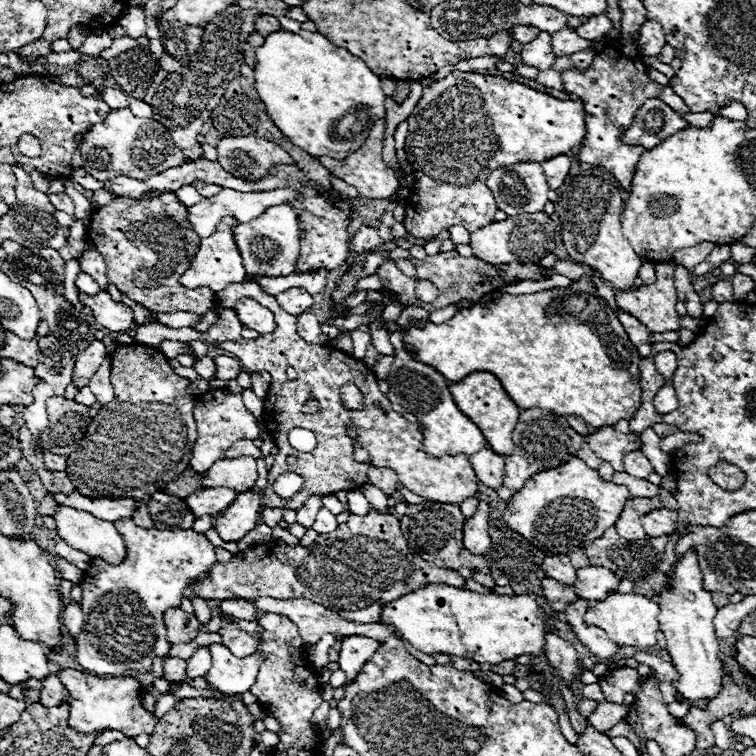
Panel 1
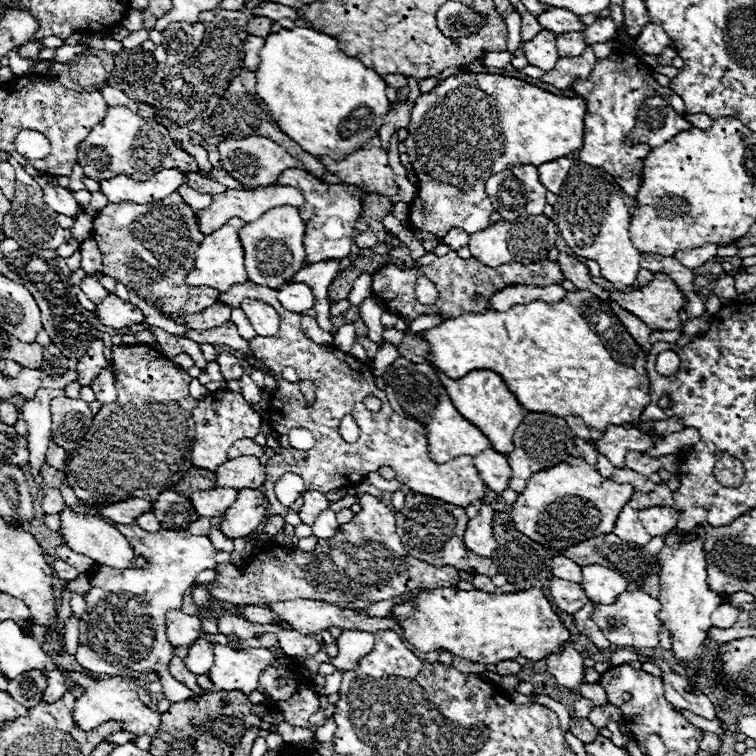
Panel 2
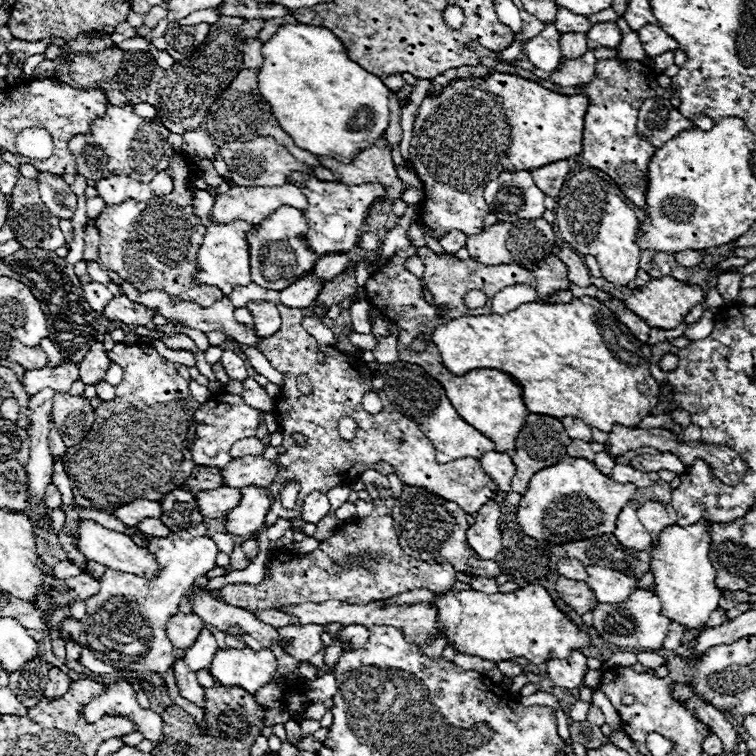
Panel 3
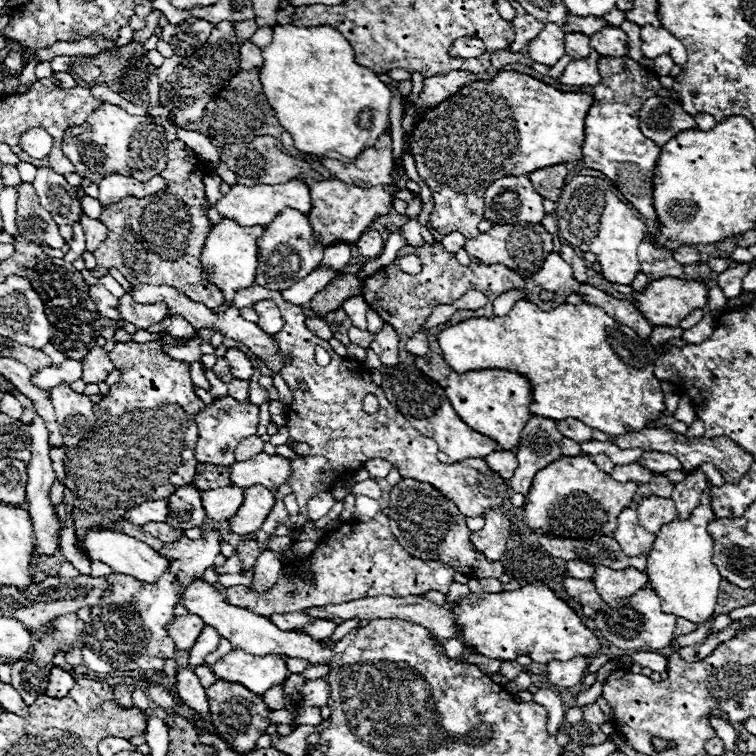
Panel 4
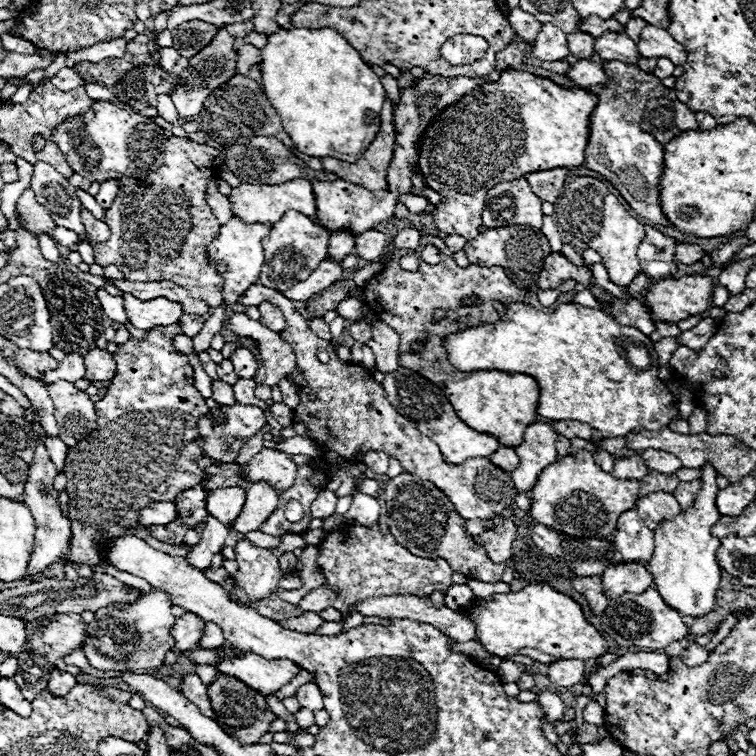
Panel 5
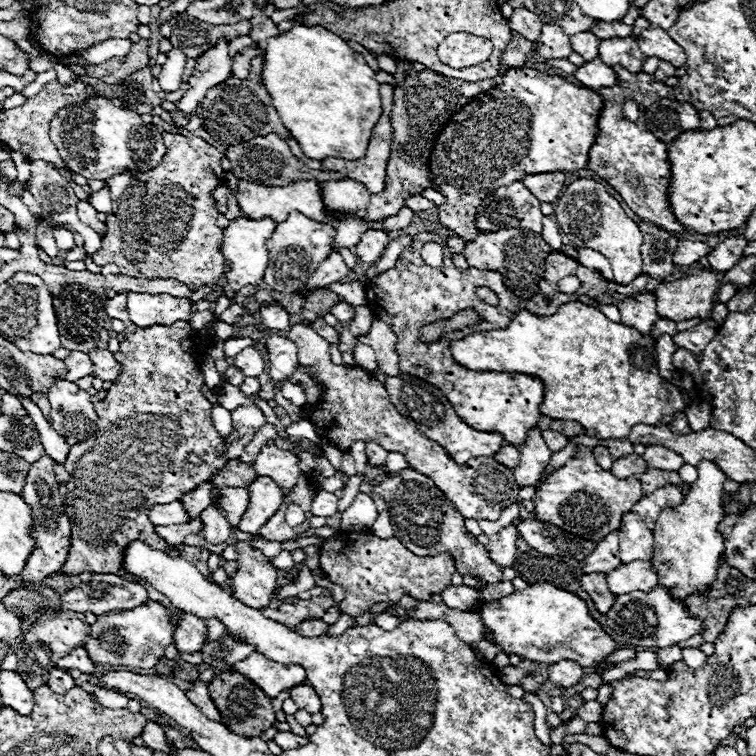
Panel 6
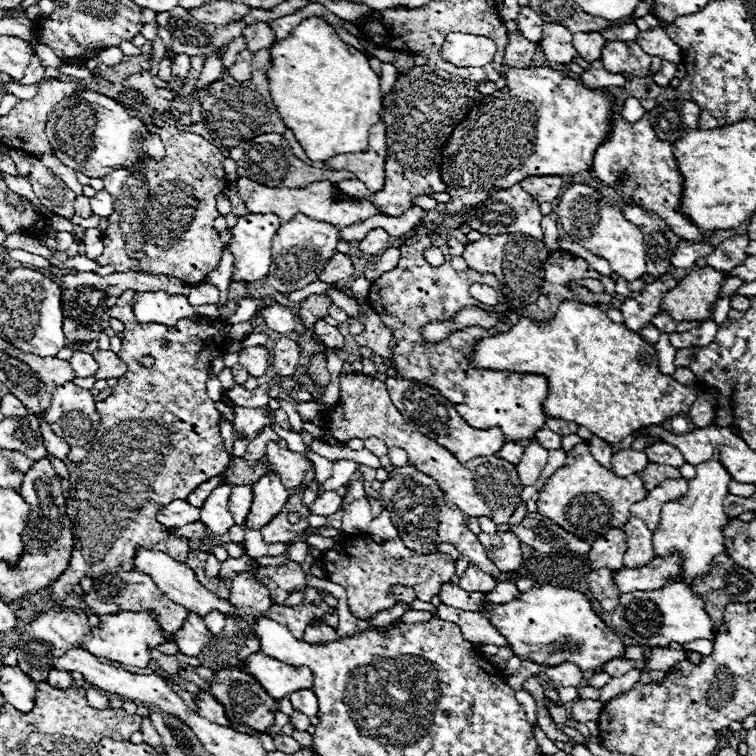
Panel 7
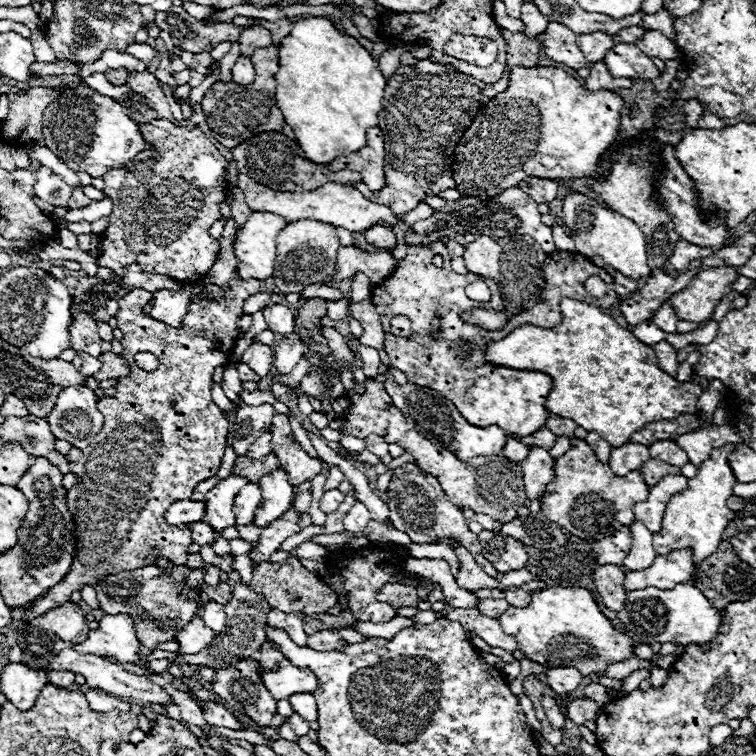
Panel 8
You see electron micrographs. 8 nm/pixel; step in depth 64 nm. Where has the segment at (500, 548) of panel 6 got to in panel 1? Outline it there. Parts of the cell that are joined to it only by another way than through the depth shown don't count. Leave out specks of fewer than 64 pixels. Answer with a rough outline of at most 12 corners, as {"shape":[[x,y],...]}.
{"shape":[[480,502],[476,514],[464,522],[464,546],[486,554],[490,506]]}

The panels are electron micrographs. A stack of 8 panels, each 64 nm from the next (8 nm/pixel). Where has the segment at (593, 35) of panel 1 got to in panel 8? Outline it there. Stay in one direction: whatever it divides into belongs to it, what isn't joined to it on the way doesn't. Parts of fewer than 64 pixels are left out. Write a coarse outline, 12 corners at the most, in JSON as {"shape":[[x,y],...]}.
{"shape":[[616,44],[604,64],[614,78],[652,80],[660,70],[636,48]]}

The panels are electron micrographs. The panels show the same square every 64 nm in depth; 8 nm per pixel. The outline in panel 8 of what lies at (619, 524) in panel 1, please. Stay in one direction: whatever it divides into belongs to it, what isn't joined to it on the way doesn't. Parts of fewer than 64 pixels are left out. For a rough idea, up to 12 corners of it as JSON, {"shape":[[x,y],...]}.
{"shape":[[636,520],[624,570],[646,570],[654,558],[652,532]]}

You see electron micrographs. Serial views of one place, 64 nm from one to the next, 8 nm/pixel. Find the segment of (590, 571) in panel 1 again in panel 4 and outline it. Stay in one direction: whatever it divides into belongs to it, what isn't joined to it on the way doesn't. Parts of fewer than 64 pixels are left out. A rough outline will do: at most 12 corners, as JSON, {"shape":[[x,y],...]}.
{"shape":[[596,566],[592,576],[602,600],[614,602],[648,586],[636,568]]}

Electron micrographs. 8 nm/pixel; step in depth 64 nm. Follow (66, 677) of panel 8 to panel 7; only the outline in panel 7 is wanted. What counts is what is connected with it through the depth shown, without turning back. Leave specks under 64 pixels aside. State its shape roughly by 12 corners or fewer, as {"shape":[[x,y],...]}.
{"shape":[[56,670],[48,672],[50,686],[60,690],[74,684],[70,672]]}

